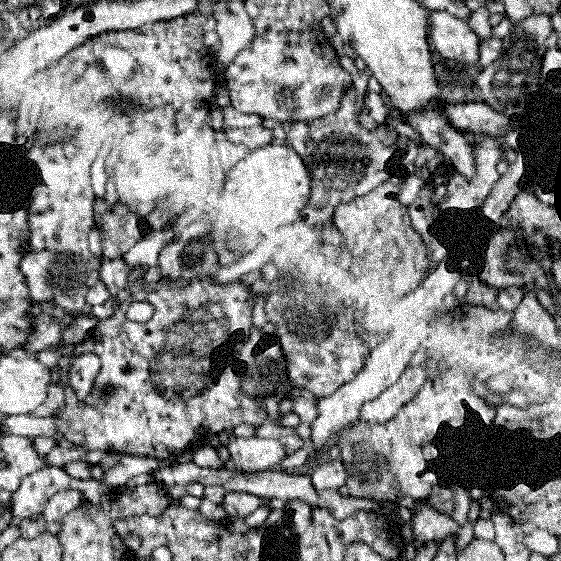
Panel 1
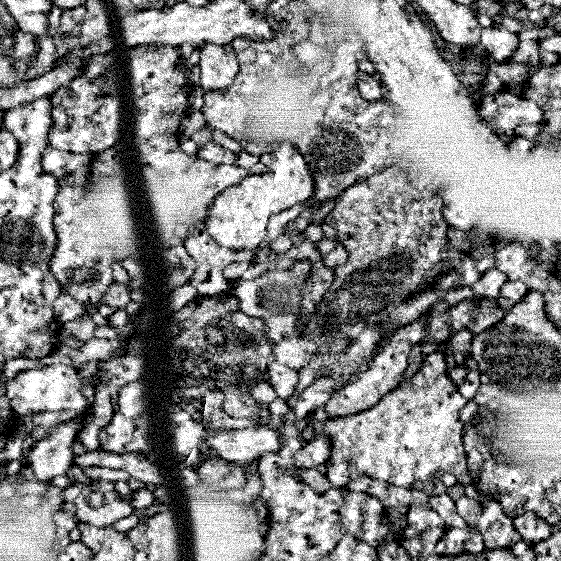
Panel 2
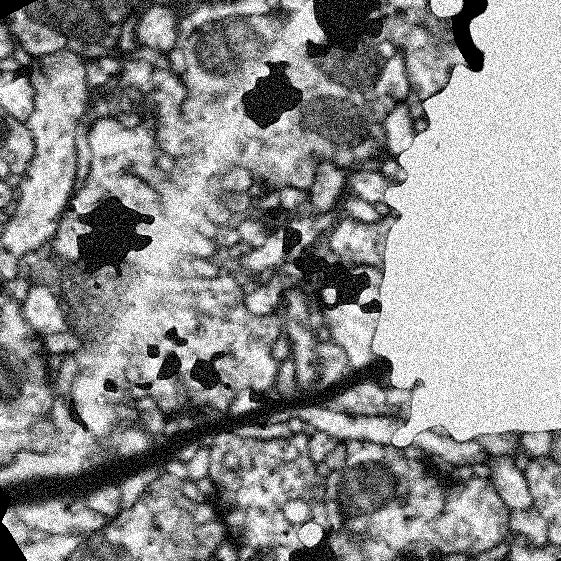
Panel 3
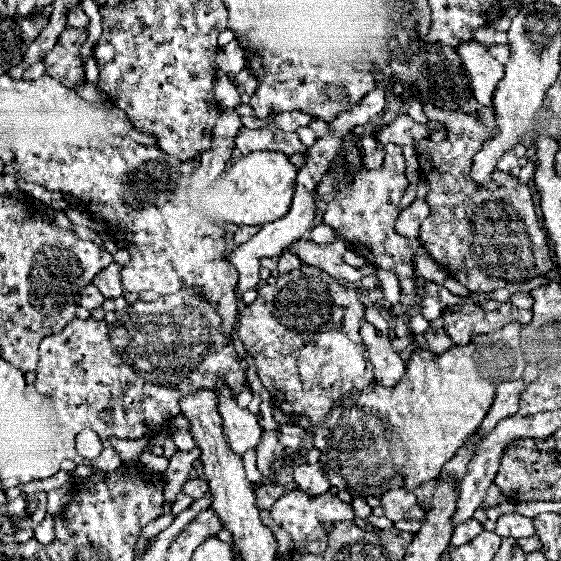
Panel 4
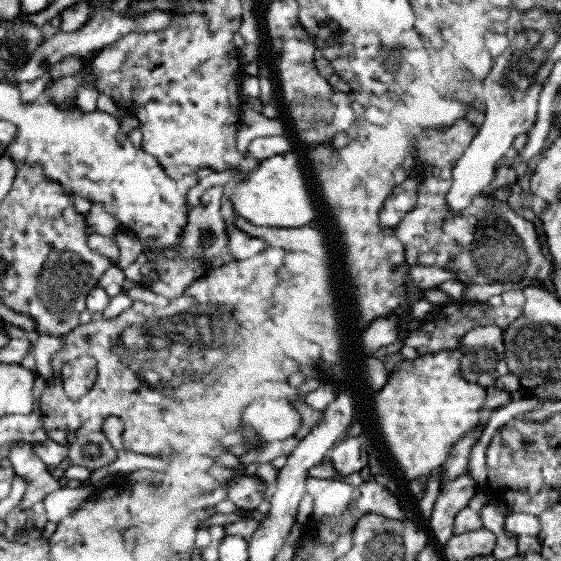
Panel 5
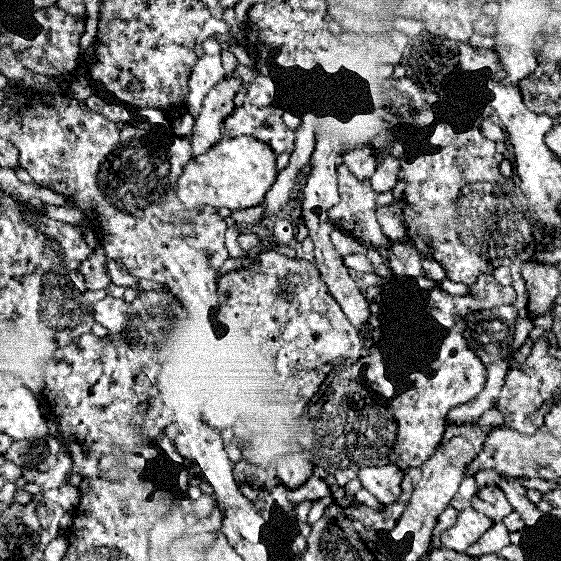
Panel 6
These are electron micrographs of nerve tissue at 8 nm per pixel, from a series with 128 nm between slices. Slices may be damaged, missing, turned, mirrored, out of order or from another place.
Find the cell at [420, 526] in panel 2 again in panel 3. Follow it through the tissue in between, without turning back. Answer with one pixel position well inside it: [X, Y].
[40, 309]

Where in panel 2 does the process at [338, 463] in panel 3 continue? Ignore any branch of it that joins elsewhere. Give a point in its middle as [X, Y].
[119, 295]

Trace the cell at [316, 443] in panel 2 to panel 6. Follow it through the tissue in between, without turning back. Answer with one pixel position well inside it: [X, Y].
[293, 470]

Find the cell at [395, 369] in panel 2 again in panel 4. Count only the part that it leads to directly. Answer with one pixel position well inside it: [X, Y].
[389, 368]

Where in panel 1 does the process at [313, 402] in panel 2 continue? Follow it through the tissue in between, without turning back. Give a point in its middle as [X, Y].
[295, 461]

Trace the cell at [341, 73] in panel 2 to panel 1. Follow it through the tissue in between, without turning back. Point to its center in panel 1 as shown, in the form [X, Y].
[314, 318]

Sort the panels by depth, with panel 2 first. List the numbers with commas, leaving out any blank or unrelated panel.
2, 1, 5, 4, 6, 3

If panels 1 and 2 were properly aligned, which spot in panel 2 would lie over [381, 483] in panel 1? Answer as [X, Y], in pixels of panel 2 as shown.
[365, 464]

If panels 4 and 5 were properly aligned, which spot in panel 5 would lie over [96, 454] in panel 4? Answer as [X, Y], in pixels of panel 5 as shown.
[102, 460]

